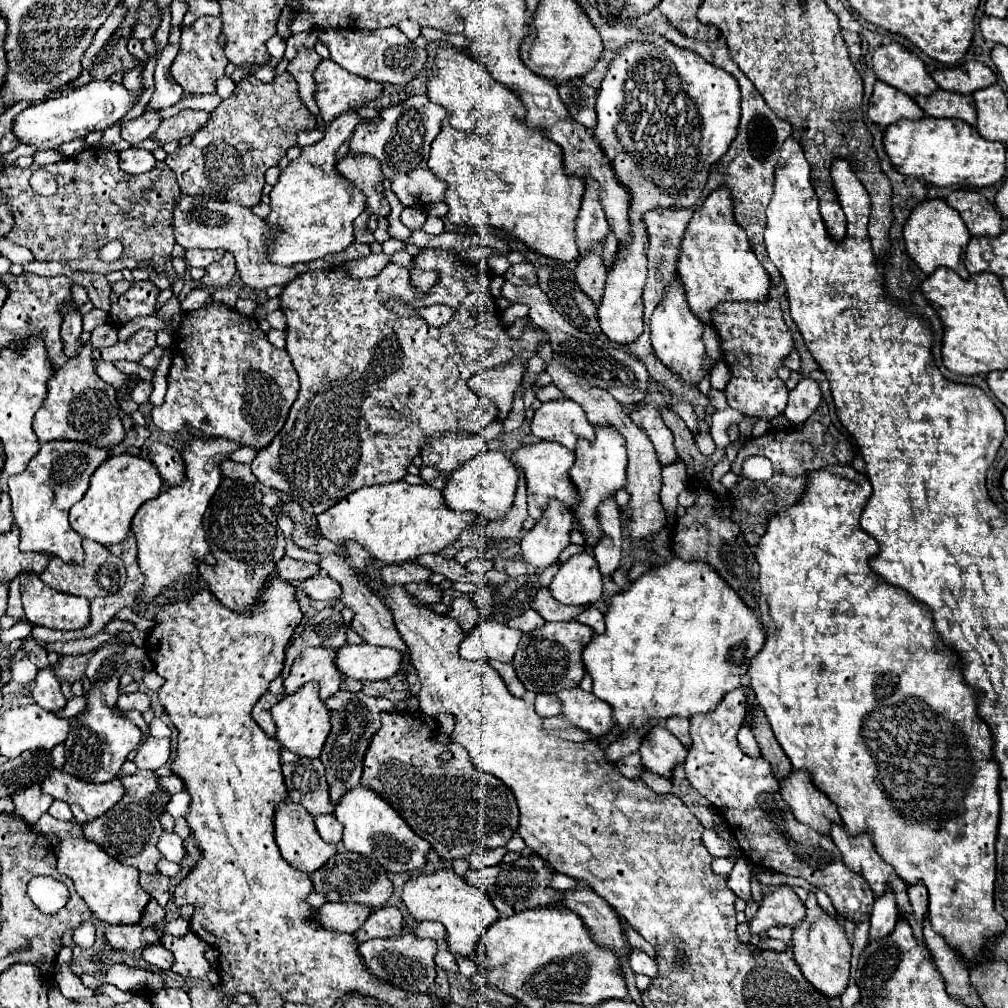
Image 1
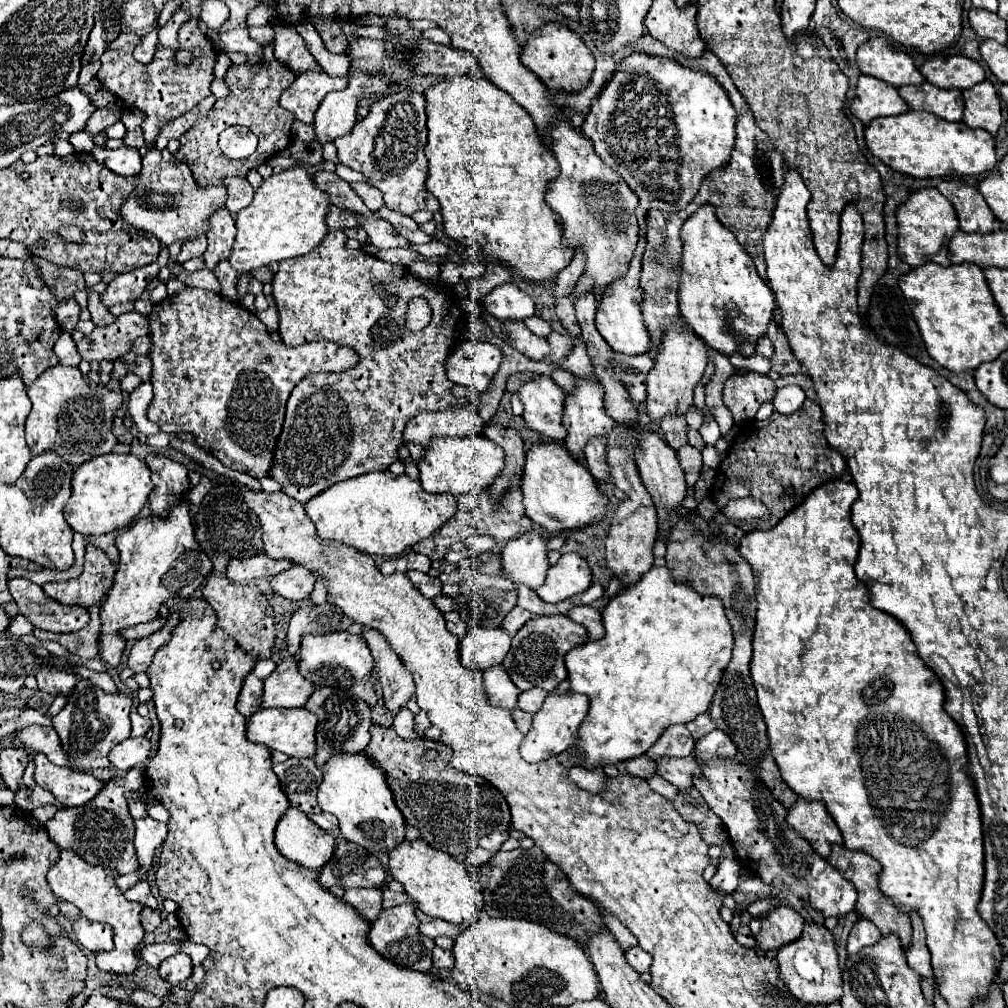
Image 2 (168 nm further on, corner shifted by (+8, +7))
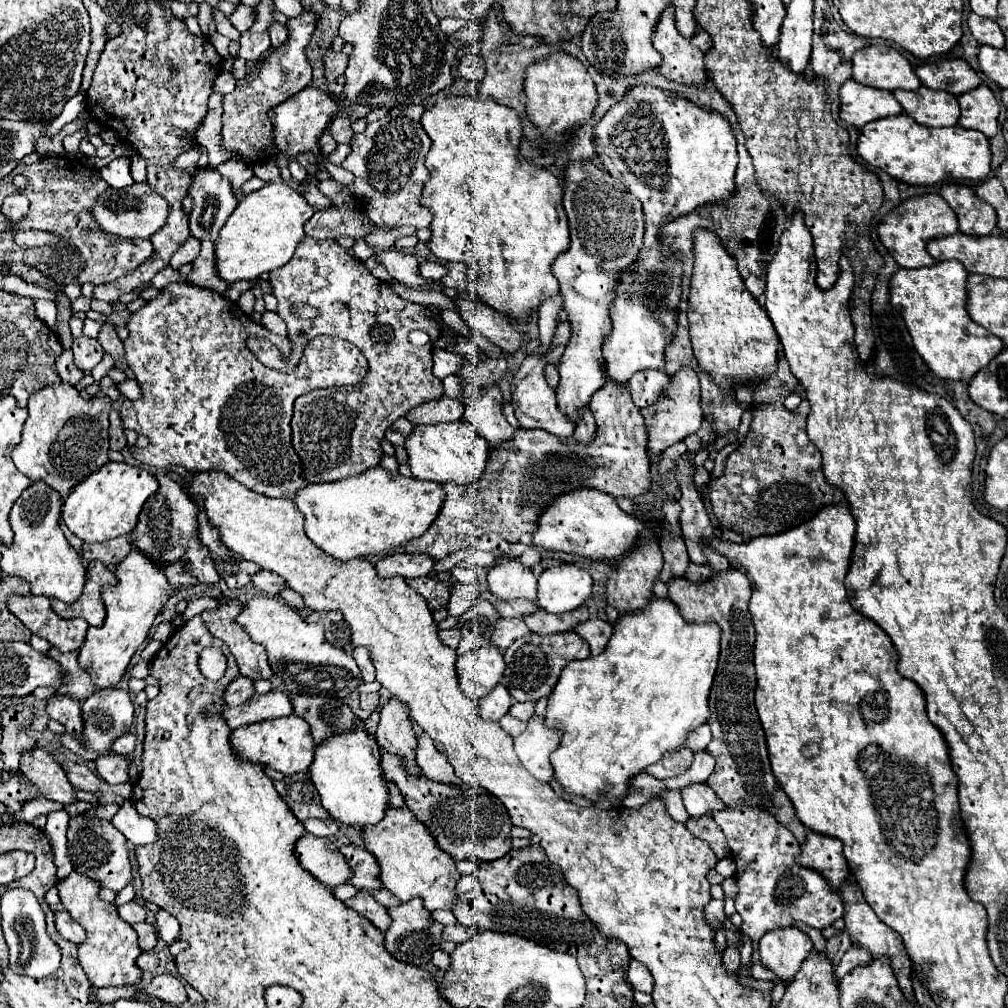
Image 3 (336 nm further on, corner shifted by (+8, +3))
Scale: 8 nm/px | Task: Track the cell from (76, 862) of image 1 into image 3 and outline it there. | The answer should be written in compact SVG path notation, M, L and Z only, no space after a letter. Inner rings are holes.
M73 871L57 887L63 907L69 911L73 921L77 921L87 933L85 941L77 945L77 961L83 967L91 987L97 989L109 985L137 985L141 981L141 969L135 965L137 957L141 955L141 949L137 945L137 933L131 925L125 925L125 921L119 919L117 909L111 903L103 903L97 897L99 883Z

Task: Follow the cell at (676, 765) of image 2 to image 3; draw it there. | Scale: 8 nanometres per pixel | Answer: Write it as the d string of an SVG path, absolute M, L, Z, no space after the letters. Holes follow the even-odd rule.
M697 783L681 789L681 797L691 817L703 817L703 815L711 815L713 811L725 809L725 803L705 783Z

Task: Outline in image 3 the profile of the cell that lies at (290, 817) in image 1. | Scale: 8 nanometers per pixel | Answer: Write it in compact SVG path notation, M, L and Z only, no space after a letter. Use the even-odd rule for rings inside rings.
M305 833L295 845L295 855L301 867L329 889L335 889L353 877L353 871L349 869L345 857L325 837Z

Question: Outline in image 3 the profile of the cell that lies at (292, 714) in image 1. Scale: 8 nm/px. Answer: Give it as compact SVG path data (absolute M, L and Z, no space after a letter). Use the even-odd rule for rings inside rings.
M295 715L233 729L229 735L229 743L233 751L237 753L237 757L241 757L243 761L271 767L275 771L281 771L283 775L307 773L315 755L315 741L309 735L309 725L301 717L295 717Z

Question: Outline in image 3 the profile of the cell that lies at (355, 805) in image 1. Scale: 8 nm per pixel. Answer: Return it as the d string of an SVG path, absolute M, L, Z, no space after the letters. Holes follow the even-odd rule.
M359 719L351 731L337 733L315 747L315 761L311 763L309 777L321 797L321 805L335 821L361 829L363 825L375 825L385 817L389 795L379 761L379 745L375 737L365 731L365 725Z

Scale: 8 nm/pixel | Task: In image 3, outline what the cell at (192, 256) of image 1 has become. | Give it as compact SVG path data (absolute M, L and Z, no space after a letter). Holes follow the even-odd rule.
M191 235L175 253L173 253L173 257L171 257L171 267L173 269L179 269L181 265L185 265L185 263L191 263L197 255L199 255L199 251L201 251L201 243Z

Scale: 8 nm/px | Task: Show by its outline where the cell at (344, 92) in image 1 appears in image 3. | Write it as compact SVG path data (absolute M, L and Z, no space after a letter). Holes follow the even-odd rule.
M311 85L305 87L303 91L295 93L293 97L289 97L287 101L283 101L281 105L269 111L269 119L273 123L273 133L275 133L275 147L281 153L285 153L289 159L297 157L299 153L313 153L317 157L321 153L319 137L323 135L323 131L327 129L329 121L337 111L339 107L333 99L329 99L325 93L321 93Z

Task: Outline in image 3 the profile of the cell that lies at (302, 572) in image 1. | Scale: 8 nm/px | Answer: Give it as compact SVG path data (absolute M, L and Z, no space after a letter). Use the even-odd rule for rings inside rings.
M203 509L199 511L199 539L203 545L209 547L211 551L211 559L215 563L217 573L221 575L221 579L231 587L231 589L243 589L245 585L249 585L251 575L255 575L261 567L245 561L241 555L229 551L219 539L217 533L211 529L213 525L209 523L207 515L203 513Z

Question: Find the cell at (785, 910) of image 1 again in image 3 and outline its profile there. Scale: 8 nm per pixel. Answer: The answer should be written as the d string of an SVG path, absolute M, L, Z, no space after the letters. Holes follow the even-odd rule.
M797 927L773 929L763 935L759 941L761 963L769 971L773 971L785 985L795 977L797 969L811 953L811 939L799 931Z

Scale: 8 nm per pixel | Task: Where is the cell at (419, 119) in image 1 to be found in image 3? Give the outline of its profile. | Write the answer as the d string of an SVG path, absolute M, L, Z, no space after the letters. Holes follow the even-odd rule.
M393 107L387 117L369 123L367 129L353 137L351 155L343 161L343 167L353 173L349 191L365 205L367 217L375 225L401 227L413 225L417 229L429 227L433 215L419 203L421 189L429 181L425 167L425 153L431 147L431 139L421 127L421 115L425 107Z

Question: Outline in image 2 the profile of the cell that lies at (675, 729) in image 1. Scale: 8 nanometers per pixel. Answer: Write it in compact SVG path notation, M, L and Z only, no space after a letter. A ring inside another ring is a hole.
M671 725L669 729L665 729L665 733L657 739L657 743L649 749L647 755L651 759L659 759L663 755L685 757L685 755L691 755L693 747L695 747L695 741L691 739L685 725Z

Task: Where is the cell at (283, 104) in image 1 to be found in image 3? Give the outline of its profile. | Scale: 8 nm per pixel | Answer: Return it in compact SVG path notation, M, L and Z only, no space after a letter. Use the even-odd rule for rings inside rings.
M305 9L305 11L303 11L301 15L297 15L297 17L287 19L287 29L289 29L287 43L281 45L281 47L277 47L277 49L273 49L271 53L267 53L267 55L271 55L271 57L265 57L265 59L257 61L257 63L253 65L253 69L251 69L243 79L237 81L235 91L229 93L229 95L225 95L225 99L223 99L223 109L225 109L225 111L223 111L223 145L225 145L225 149L227 149L229 153L239 155L239 157L247 157L247 163L249 163L249 165L255 165L255 163L259 163L259 161L265 163L265 161L269 161L269 159L273 159L273 157L277 155L277 149L275 149L275 145L273 145L273 125L271 125L271 121L269 121L269 117L267 117L267 111L273 109L275 105L283 103L283 101L289 99L291 95L299 93L301 89L305 89L305 87L311 83L311 65L309 65L309 61L307 61L307 57L305 57L305 47L309 45L309 41L311 41L311 37L313 37L313 31L315 31L315 27L317 27L317 21L319 21L317 13L313 13L313 11L309 11L309 9Z

